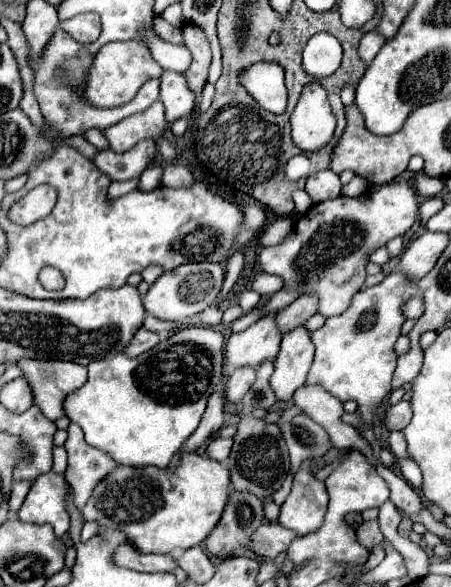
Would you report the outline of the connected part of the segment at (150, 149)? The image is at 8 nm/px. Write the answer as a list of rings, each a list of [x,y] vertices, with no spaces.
[[[146,139],[126,153],[114,153],[112,149],[104,149],[94,157],[94,163],[112,181],[126,181],[132,177],[140,177],[154,159],[154,153],[156,143],[152,139]]]

